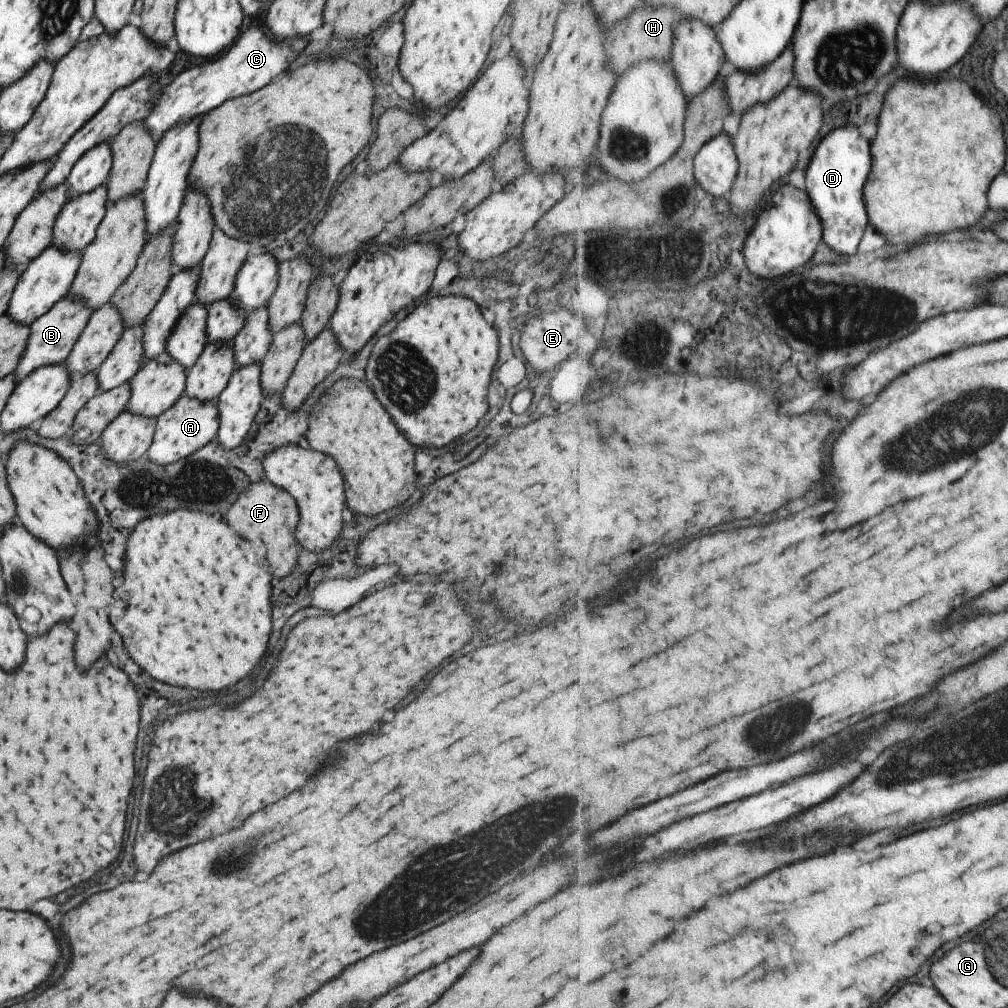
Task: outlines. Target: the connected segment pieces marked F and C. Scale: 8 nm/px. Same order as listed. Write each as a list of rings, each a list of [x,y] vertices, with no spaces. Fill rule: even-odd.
[[[261,478],[239,493],[237,500],[227,508],[225,516],[227,516],[229,528],[233,528],[239,536],[247,540],[259,538],[267,546],[267,564],[273,576],[285,576],[291,572],[297,560],[298,544],[294,537],[294,530],[299,515],[295,500],[286,490]]]
[[[250,26],[221,54],[175,76],[168,85],[161,87],[156,95],[152,111],[143,119],[146,129],[157,142],[171,127],[190,118],[205,115],[226,100],[253,92],[265,86],[275,76],[281,76],[289,68],[289,56],[305,47],[308,36],[273,39],[257,26]]]

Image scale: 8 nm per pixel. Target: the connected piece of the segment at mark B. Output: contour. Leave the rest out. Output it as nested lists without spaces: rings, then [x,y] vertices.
[[[65,295],[44,315],[36,318],[30,324],[30,333],[26,340],[25,350],[22,352],[18,365],[13,372],[16,376],[16,384],[37,367],[64,363],[75,341],[78,339],[83,328],[85,328],[91,313],[92,308],[89,308],[83,301]]]

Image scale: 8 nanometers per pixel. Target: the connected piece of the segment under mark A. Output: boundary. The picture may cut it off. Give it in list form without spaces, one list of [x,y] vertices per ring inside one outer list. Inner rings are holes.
[[[184,392],[164,413],[156,418],[155,430],[151,444],[146,450],[148,460],[165,466],[179,460],[198,448],[214,440],[218,429],[219,418],[215,401],[200,401],[188,397]]]

